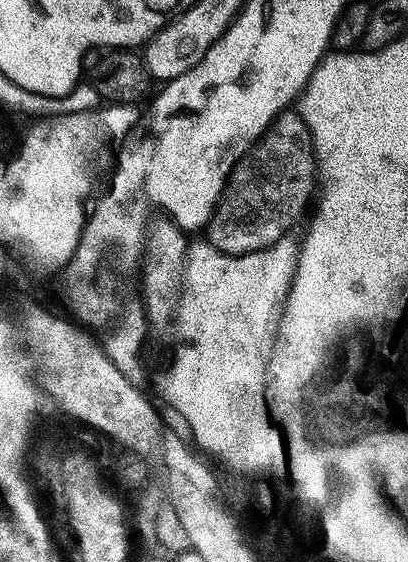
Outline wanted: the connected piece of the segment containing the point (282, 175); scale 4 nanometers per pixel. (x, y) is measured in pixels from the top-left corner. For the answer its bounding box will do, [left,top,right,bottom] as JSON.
[207,109,318,254]

